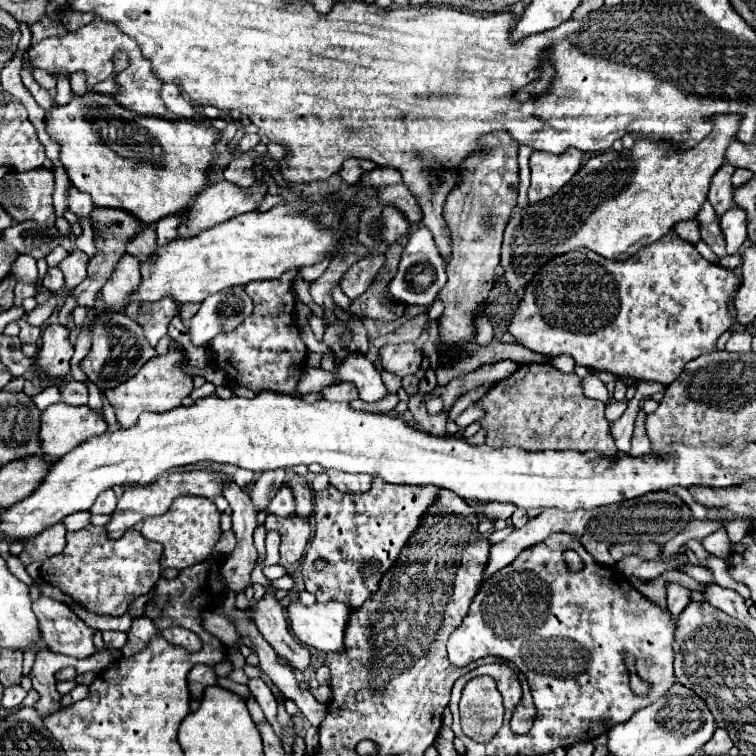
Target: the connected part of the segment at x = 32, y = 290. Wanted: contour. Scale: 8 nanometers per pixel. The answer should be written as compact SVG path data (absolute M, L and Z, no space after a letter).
M17 283L17 295L15 295L15 305L19 307L23 299L35 297L39 293L39 287L35 283Z

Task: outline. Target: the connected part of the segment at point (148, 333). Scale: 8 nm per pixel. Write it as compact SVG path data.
M161 299L157 303L143 303L139 307L137 323L143 327L145 337L153 347L167 333L167 327L177 313L179 309L173 299Z

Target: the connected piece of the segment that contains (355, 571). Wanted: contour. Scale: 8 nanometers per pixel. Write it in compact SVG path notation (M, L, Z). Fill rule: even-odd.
M373 479L373 487L367 493L341 493L333 485L329 485L325 491L315 495L315 537L307 547L307 555L301 563L303 569L303 581L307 585L307 591L317 597L317 601L341 601L353 609L361 607L377 589L379 581L385 575L385 571L397 561L399 551L405 547L405 541L411 537L411 533L417 529L425 509L433 505L437 499L437 487L435 485L389 485L381 479ZM325 559L325 569L315 569L313 561Z

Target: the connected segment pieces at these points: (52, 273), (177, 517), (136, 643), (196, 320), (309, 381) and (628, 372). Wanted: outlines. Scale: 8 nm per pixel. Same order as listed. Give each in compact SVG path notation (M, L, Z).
M49 267L47 273L45 273L45 277L41 279L41 283L43 283L45 289L49 289L49 291L55 293L55 291L63 289L63 285L65 285L65 281L63 281L63 273L61 273L57 267Z
M179 497L173 501L171 509L161 515L161 517L147 517L141 527L141 535L157 541L163 545L163 555L161 555L161 567L173 567L173 569L185 569L191 565L197 565L205 561L215 543L221 537L219 529L219 517L221 513L217 511L215 503L207 497Z
M139 617L131 623L131 629L127 631L127 637L129 641L125 643L125 647L121 649L121 655L123 657L131 657L135 653L139 653L141 649L145 649L145 645L149 643L149 639L153 637L153 633L157 633L155 625L151 619L147 617Z
M229 287L221 293L215 293L211 297L207 297L201 303L199 313L191 319L189 323L189 339L195 347L209 347L209 341L213 337L217 337L219 333L229 333L233 331L237 325L241 325L241 321L245 317L249 317L253 311L253 301L249 299L249 295L243 291L243 287Z
M306 367L305 373L303 370L299 380L299 391L301 391L301 395L311 393L311 391L321 391L327 385L331 385L331 381L333 381L333 372Z
M669 231L665 237L661 237L659 241L655 241L653 245L647 245L645 249L641 249L639 253L635 253L633 257L629 257L627 261L609 261L605 257L599 257L597 253L589 251L589 249L579 249L561 257L551 259L547 265L543 265L539 269L539 273L533 277L533 281L529 283L529 287L525 289L525 297L515 313L515 317L509 323L509 333L527 349L531 349L533 353L541 353L541 355L561 355L561 353L569 353L575 359L575 365L583 365L589 369L601 369L601 371L609 371L617 377L633 377L637 381L655 381L655 383L663 383L663 385L671 385L679 375L681 369L685 369L685 365L689 361L693 361L693 357L699 357L703 353L711 353L715 351L715 343L717 339L729 331L733 327L733 305L731 299L735 295L735 291L739 289L739 279L733 271L723 269L715 263L709 263L707 259L703 259L695 245L689 241L683 241L677 237L675 231Z

